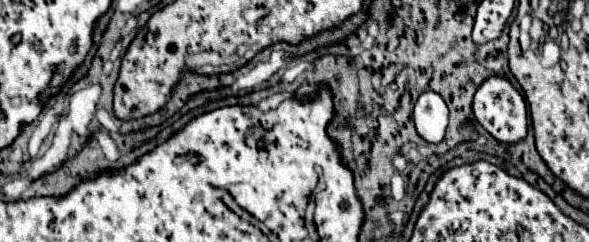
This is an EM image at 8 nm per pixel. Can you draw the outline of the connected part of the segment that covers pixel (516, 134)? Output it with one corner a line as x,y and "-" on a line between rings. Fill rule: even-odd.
498,74
486,78
474,94
472,108
474,108
474,118
478,120
478,124
482,124
498,142
514,144
514,142
520,142
522,138
526,138
526,130
528,130
526,102
520,96
520,92
510,84
508,78
498,76

